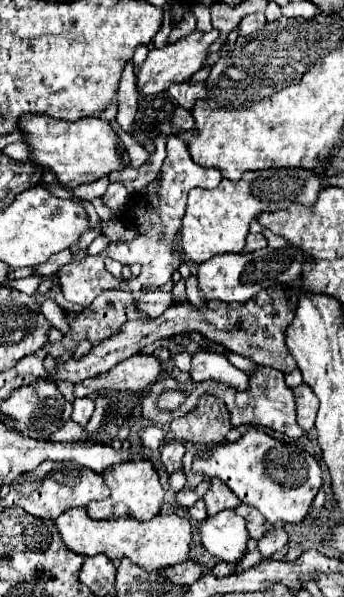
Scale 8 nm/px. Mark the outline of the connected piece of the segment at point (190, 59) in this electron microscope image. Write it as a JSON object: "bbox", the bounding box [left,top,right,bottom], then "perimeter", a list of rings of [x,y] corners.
{"bbox":[136,29,218,95],"perimeter":[[[212,29],[210,33],[200,33],[194,31],[186,37],[182,37],[178,43],[166,45],[164,49],[150,49],[148,57],[144,63],[140,63],[136,71],[136,87],[140,95],[156,95],[160,91],[166,91],[172,83],[182,83],[188,77],[192,77],[196,71],[202,69],[206,57],[208,57],[208,47],[218,39],[218,31]]]}

